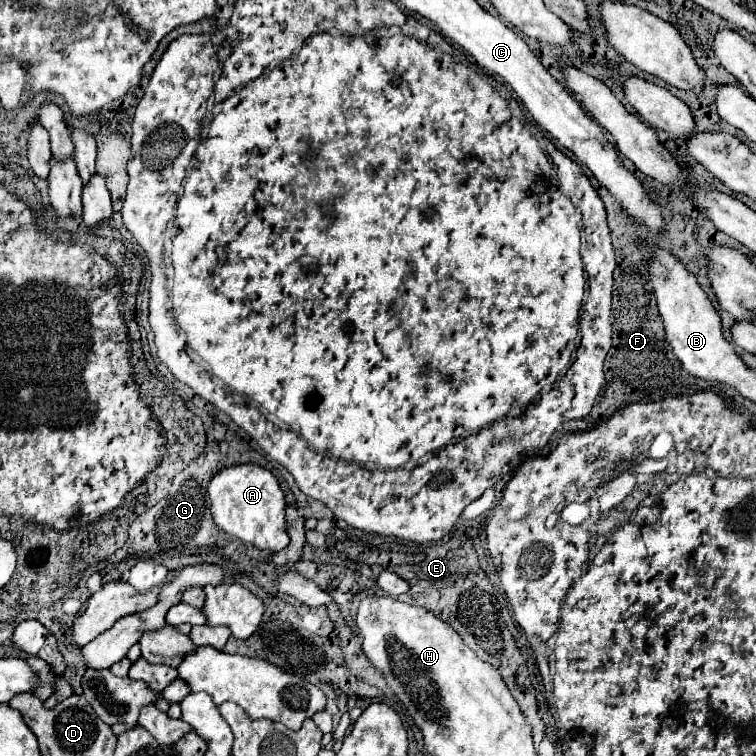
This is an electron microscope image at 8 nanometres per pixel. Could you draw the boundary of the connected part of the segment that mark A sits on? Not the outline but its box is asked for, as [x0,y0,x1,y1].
[208,464,288,552]

